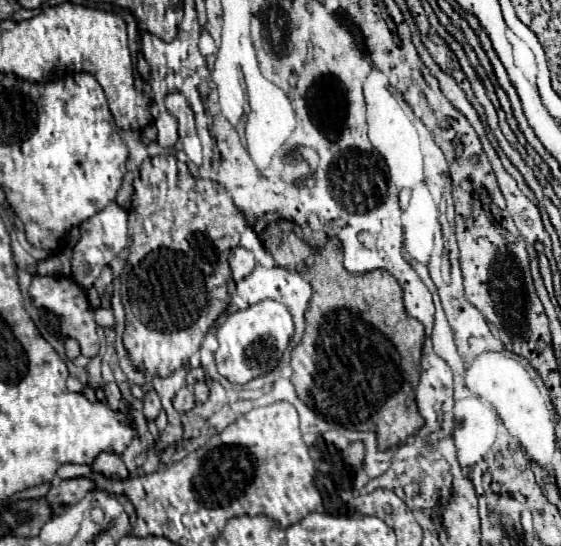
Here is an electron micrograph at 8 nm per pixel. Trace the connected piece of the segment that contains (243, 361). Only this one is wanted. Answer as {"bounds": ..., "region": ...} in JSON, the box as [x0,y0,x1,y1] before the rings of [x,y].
{"bounds":[215,300,293,384],"region":[[[261,300],[245,310],[229,314],[227,322],[217,330],[219,350],[215,352],[215,360],[221,376],[233,384],[247,384],[249,380],[271,372],[277,368],[279,358],[287,350],[293,334],[293,316],[285,304],[277,300]]]}

